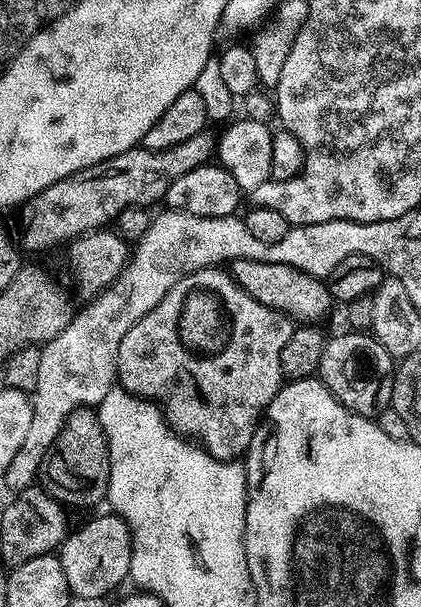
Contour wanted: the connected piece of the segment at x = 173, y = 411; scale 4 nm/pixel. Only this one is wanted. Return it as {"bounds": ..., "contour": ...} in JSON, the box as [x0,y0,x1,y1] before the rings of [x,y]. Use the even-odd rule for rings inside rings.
{"bounds":[116,266,294,461],"contour":[[[219,266],[203,267],[202,270],[190,273],[176,282],[166,293],[166,297],[162,297],[162,301],[158,301],[158,305],[154,305],[154,309],[150,309],[150,313],[146,313],[146,317],[136,322],[128,330],[126,337],[122,337],[122,345],[118,345],[116,373],[119,386],[123,387],[129,396],[150,402],[160,408],[165,422],[176,435],[199,445],[215,459],[236,461],[247,452],[264,410],[270,405],[270,401],[274,401],[274,397],[285,382],[286,377],[282,373],[282,349],[286,349],[286,341],[290,341],[294,323],[281,311],[254,301],[254,297],[250,297],[233,281],[231,274],[220,270],[222,269]]]}

